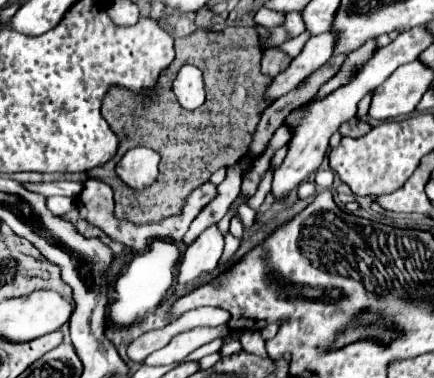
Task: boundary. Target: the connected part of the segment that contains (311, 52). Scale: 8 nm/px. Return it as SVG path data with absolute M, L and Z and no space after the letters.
M324 32L318 36L310 36L310 40L304 44L302 52L292 58L292 66L284 70L284 74L278 74L268 84L268 94L264 98L276 100L296 88L306 76L310 76L314 70L318 70L322 64L326 64L332 56L334 48L334 36L332 32Z

